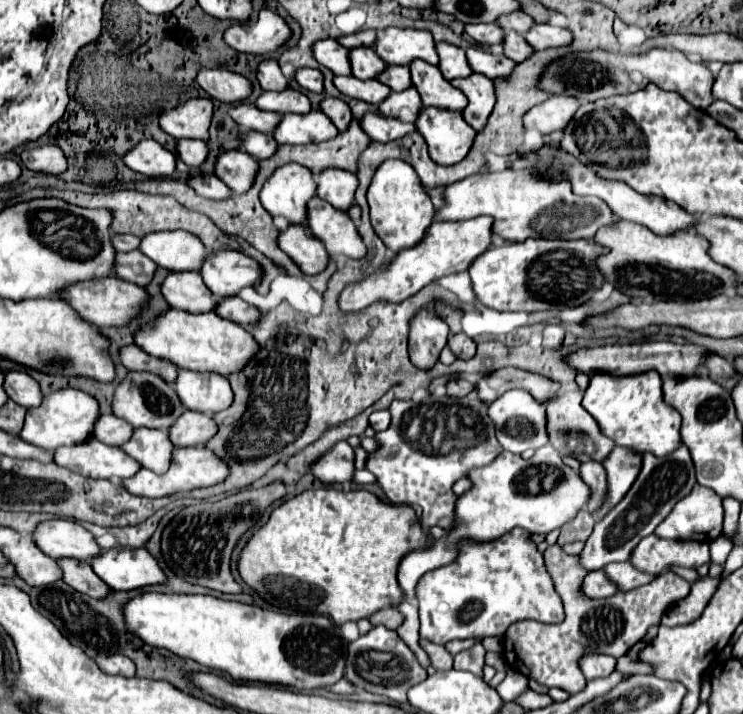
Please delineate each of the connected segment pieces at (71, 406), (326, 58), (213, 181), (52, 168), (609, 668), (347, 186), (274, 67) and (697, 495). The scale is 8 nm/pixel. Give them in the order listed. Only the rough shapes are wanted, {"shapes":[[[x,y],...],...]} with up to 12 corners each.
{"shapes":[[[60,389],[28,411],[20,435],[46,451],[90,439],[100,405]],[[334,39],[316,41],[316,61],[334,75],[352,75],[350,51]],[[196,173],[190,187],[200,197],[222,201],[230,189],[216,175]],[[58,145],[24,151],[30,171],[62,175],[66,157]],[[588,653],[580,661],[586,681],[608,677],[616,659]],[[324,169],[316,195],[338,211],[354,205],[358,177]],[[266,59],[258,67],[264,91],[284,91],[288,79],[278,61]],[[696,483],[654,535],[710,543],[722,535],[722,497]]]}

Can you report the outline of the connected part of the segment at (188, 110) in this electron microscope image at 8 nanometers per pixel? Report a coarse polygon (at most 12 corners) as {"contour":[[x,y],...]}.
{"contour":[[210,99],[182,103],[162,113],[162,129],[174,139],[208,141]]}

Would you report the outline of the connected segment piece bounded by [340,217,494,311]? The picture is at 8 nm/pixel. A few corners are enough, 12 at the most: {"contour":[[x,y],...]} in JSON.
{"contour":[[492,217],[434,221],[416,247],[348,285],[342,311],[402,303],[466,271],[492,243]]}

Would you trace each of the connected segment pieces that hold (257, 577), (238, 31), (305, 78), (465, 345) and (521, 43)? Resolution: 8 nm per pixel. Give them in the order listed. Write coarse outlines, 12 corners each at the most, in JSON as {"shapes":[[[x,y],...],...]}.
{"shapes":[[[304,491],[240,555],[286,613],[396,607],[412,507]],[[270,9],[224,33],[232,49],[252,55],[278,51],[292,31]],[[298,69],[296,81],[308,91],[324,91],[318,69]],[[464,333],[452,335],[448,347],[458,359],[472,359],[476,343]],[[506,33],[504,55],[522,63],[534,49],[520,33]]]}

